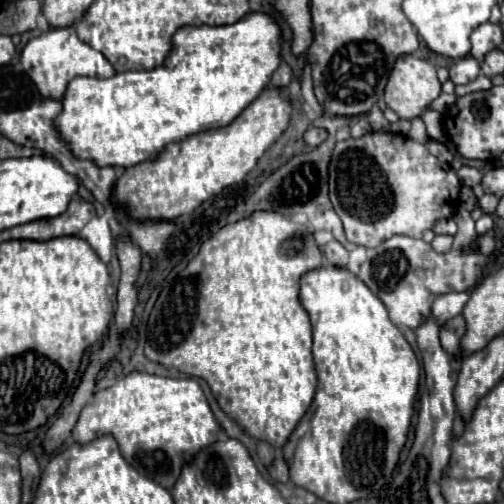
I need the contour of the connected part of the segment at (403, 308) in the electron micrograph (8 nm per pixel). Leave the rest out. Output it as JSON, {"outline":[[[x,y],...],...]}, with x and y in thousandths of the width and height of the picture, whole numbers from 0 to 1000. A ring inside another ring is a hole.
{"outline":[[[921,413],[905,417],[905,444],[909,464],[901,472],[901,488],[885,504],[869,504],[849,480],[813,468],[778,468],[758,488],[730,496],[730,512],[714,528],[710,552],[762,599],[774,619],[774,635],[786,647],[825,655],[833,639],[849,631],[853,607],[865,587],[889,583],[897,575],[937,575],[964,528],[984,516],[980,504],[956,504],[948,488],[944,496],[937,496],[937,504],[913,504],[913,488],[929,488],[929,480],[948,484],[948,460],[940,452],[933,421]]]}

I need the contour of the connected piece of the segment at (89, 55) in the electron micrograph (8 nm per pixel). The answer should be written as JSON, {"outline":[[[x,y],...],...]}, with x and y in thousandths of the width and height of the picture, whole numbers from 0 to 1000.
{"outline":[[[143,52],[139,56],[103,56],[95,63],[79,67],[75,75],[63,75],[48,91],[48,99],[40,107],[40,123],[44,123],[48,139],[52,139],[52,147],[71,167],[71,175],[79,179],[79,187],[87,194],[103,194],[103,198],[123,198],[135,163],[143,155],[151,155],[151,151],[218,155],[218,151],[230,147],[230,139],[206,115],[206,107],[198,107],[183,91],[175,91],[175,87],[155,79],[155,71],[151,71]]]}

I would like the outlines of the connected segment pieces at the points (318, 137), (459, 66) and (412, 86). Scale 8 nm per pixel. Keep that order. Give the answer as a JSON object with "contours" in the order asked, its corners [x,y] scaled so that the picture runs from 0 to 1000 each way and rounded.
{"contours":[[[[615,254],[607,266],[603,266],[603,278],[607,278],[607,286],[615,286],[615,290],[631,290],[631,286],[639,286],[643,278],[651,274],[651,258],[647,254]]],[[[937,111],[913,115],[913,119],[905,119],[905,123],[893,131],[893,159],[897,159],[901,167],[929,167],[929,163],[937,163],[948,147],[952,147],[952,127],[948,127],[948,119],[937,115]]],[[[802,107],[786,119],[786,127],[774,143],[762,198],[766,198],[770,214],[778,214],[790,226],[794,238],[817,238],[817,234],[833,230],[853,210],[853,202],[873,190],[873,183],[877,183],[877,167],[865,151],[865,135],[845,119],[833,119],[817,107]]]]}

